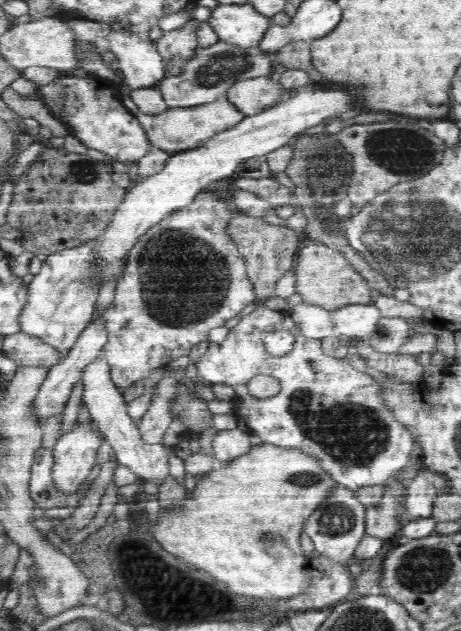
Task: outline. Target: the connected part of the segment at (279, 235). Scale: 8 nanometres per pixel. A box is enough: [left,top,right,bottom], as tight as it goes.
[227,215,300,303]

